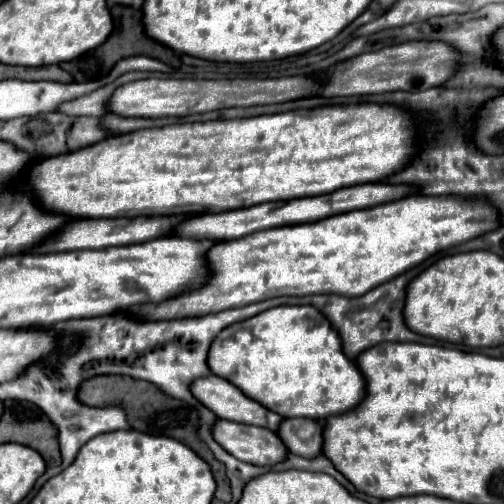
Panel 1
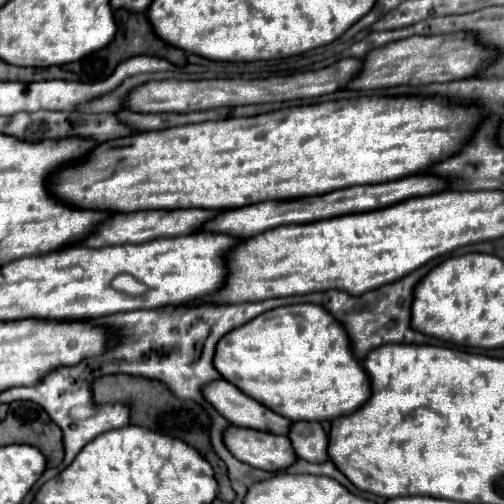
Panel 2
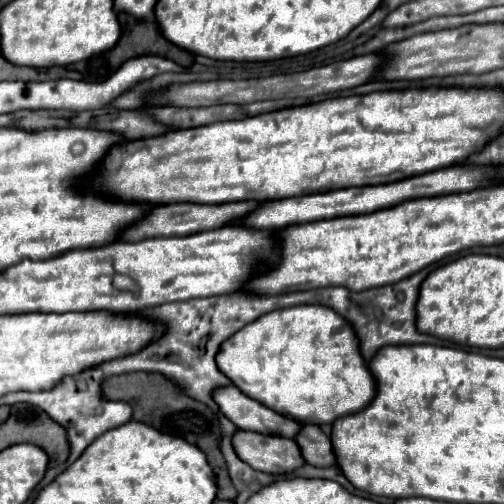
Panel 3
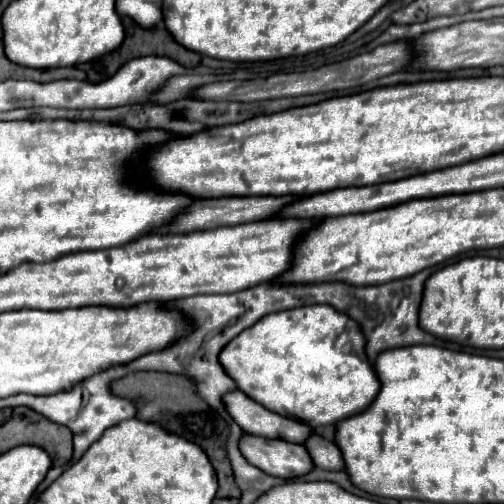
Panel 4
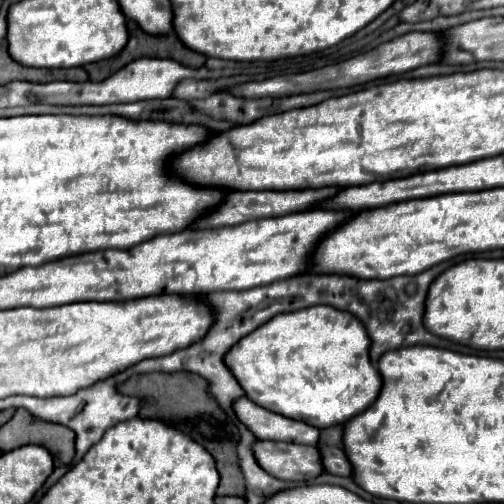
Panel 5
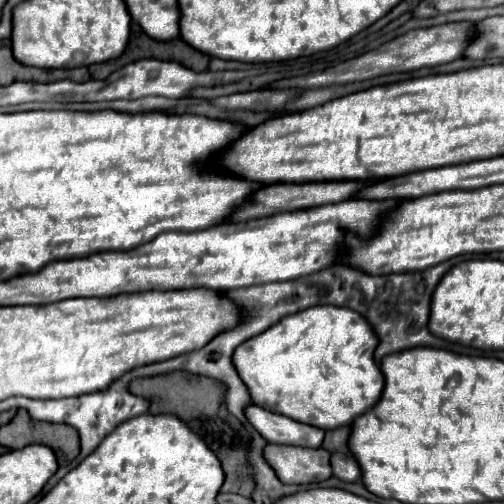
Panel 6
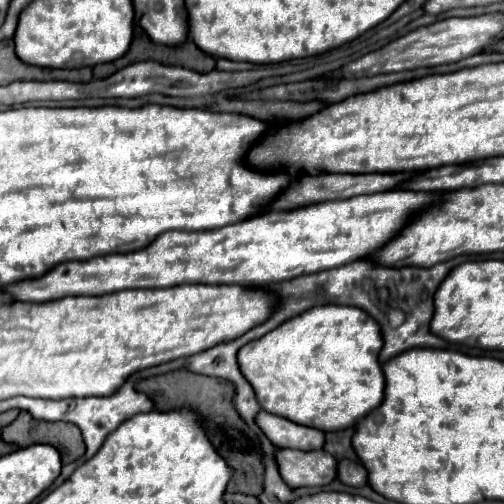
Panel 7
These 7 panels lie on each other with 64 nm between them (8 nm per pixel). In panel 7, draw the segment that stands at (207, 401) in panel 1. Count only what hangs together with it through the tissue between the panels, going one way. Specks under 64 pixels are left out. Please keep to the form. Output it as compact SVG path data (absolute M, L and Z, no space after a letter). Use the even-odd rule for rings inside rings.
M260 410L256 414L258 428L276 448L296 448L296 450L320 450L324 446L324 432L284 420L282 416Z

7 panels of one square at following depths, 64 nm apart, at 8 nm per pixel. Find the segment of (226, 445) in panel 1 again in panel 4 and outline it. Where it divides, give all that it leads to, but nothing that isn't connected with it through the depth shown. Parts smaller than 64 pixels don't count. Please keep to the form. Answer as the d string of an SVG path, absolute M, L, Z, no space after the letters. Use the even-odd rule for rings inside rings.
M244 434L240 438L240 452L250 464L278 478L304 476L314 468L306 448L302 444L288 444L286 440Z

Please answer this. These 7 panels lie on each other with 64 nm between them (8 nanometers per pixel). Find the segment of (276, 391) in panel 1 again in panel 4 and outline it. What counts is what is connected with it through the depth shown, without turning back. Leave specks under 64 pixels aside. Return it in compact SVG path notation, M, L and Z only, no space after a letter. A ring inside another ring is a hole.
M300 306L274 312L242 330L220 352L224 372L236 386L272 412L292 416L310 428L360 414L378 394L380 382L364 354L360 326L332 306Z

